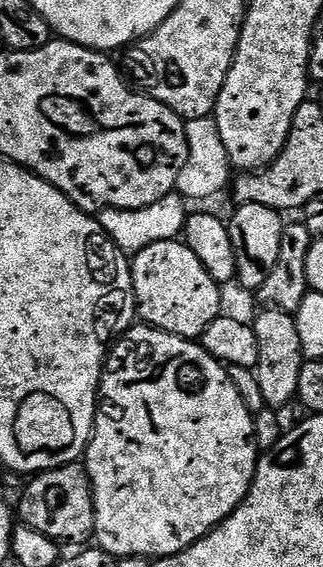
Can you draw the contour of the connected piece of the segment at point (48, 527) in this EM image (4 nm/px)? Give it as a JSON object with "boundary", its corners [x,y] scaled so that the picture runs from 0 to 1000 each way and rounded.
{"boundary":[[[260,818],[198,820],[142,834],[111,836],[93,848],[102,850],[93,855],[87,850],[62,871],[62,924],[96,929],[180,958],[217,954],[220,959],[238,961],[235,965],[260,963],[272,956],[263,952],[272,947],[279,952],[294,940],[294,887],[288,866],[276,861],[276,834]]]}

